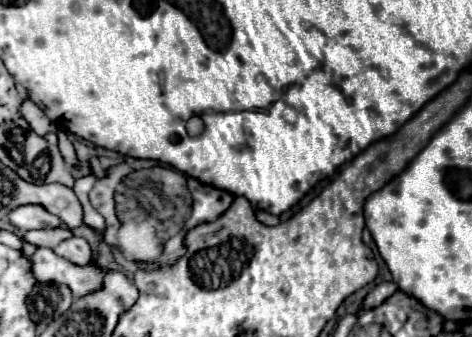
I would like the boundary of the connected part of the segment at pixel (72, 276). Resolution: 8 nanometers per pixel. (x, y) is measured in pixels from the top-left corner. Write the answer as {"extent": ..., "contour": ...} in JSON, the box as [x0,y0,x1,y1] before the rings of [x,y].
{"extent":[32,248,106,298],"contour":[[[38,248],[32,256],[32,270],[38,282],[66,284],[72,290],[72,298],[84,298],[104,286],[106,270],[98,262],[78,266],[50,248]]]}

